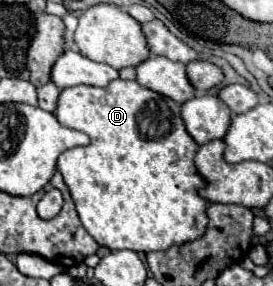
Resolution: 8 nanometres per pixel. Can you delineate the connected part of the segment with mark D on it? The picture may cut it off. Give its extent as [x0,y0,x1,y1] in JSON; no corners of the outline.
[54,79,208,251]

